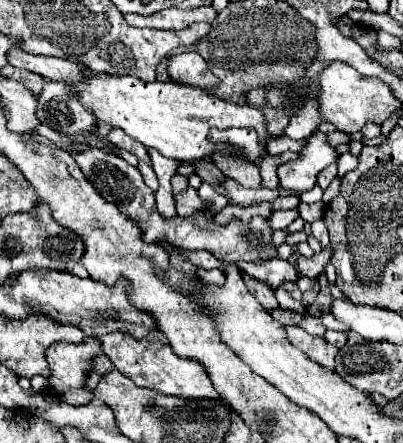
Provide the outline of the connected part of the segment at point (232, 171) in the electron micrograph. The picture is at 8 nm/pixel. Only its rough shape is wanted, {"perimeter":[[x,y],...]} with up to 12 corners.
{"perimeter":[[214,155],[214,163],[226,177],[244,187],[262,185],[254,163],[238,163],[226,155]]}

